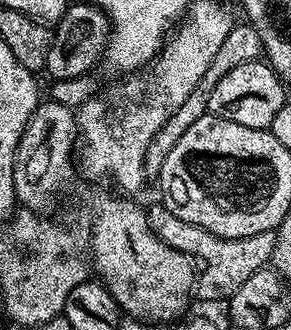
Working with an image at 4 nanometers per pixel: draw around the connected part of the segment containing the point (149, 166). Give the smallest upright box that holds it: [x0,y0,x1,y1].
[144,22,264,177]

